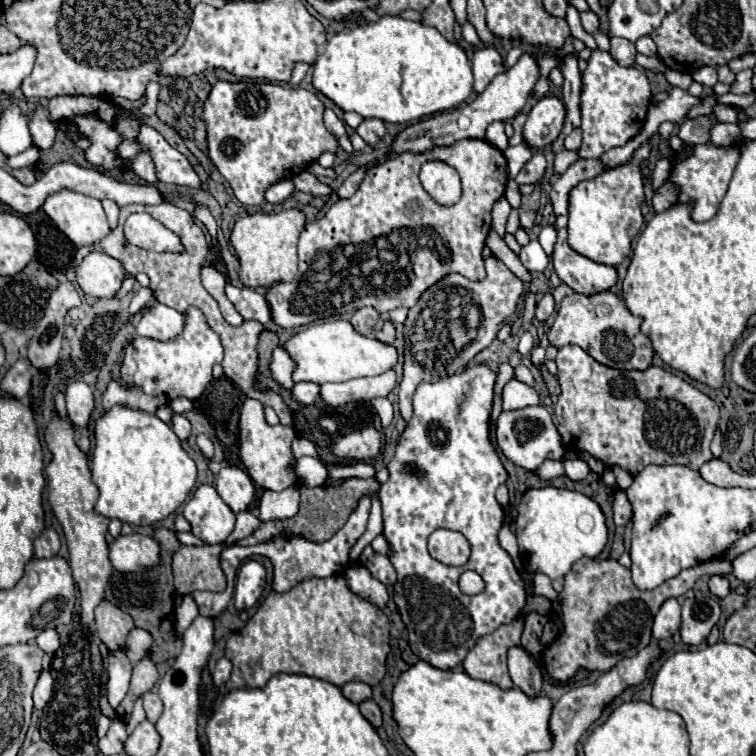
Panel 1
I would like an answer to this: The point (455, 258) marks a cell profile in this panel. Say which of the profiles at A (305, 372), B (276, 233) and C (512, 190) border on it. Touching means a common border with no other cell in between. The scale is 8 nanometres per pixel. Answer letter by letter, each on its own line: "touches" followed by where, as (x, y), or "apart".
A: touches (326, 319)
B: touches (297, 262)
C: touches (505, 187)

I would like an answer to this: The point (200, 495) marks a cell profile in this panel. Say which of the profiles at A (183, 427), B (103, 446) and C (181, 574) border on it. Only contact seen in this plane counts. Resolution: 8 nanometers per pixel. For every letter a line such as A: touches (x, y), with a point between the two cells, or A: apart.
A: apart
B: touches (188, 497)
C: touches (214, 544)

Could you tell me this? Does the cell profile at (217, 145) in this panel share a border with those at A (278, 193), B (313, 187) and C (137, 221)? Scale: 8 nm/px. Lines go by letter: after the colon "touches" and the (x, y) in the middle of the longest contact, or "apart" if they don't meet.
A: touches (272, 185)
B: touches (298, 173)
C: apart

